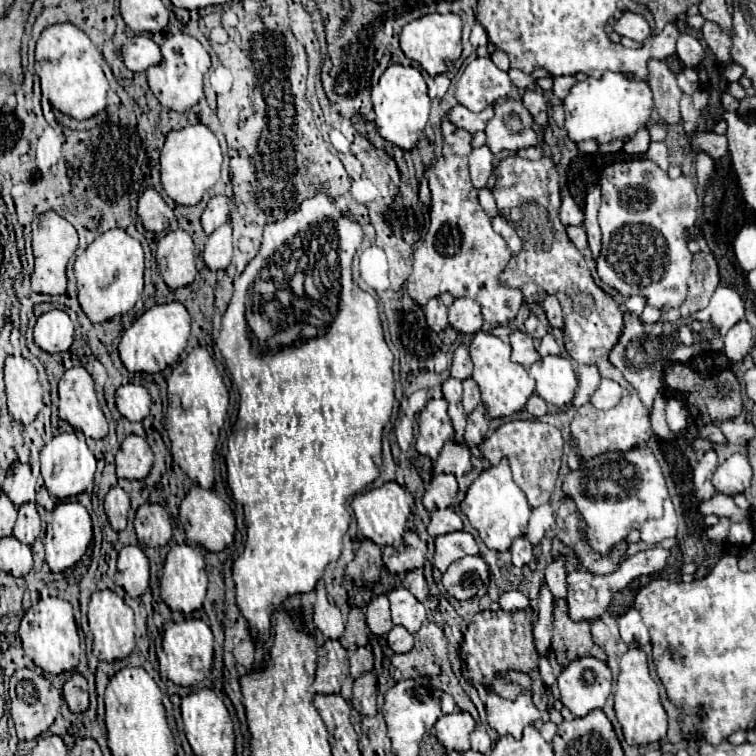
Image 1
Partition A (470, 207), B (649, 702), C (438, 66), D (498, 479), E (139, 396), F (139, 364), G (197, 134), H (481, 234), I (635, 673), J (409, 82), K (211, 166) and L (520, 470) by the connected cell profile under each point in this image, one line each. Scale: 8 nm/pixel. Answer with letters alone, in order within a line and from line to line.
A H
B I
C
D
E
F
G K
J
L

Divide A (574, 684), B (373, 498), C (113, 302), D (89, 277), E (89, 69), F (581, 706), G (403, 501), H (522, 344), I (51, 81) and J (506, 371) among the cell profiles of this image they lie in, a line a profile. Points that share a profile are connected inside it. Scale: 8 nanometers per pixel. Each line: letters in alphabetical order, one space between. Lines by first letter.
A F
B G
C D
E I
H
J

